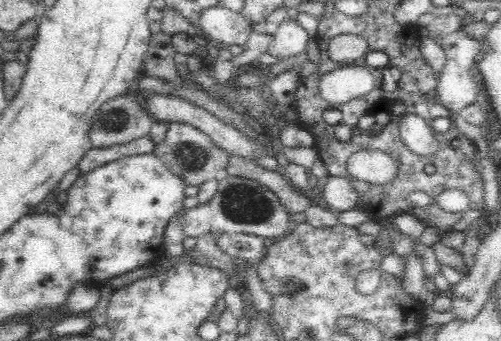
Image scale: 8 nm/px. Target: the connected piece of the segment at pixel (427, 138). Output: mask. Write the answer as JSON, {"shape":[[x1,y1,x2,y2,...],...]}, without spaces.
{"shape":[[402,114,399,121,399,139,416,155,430,155,437,150,437,137,431,125,419,114]]}

